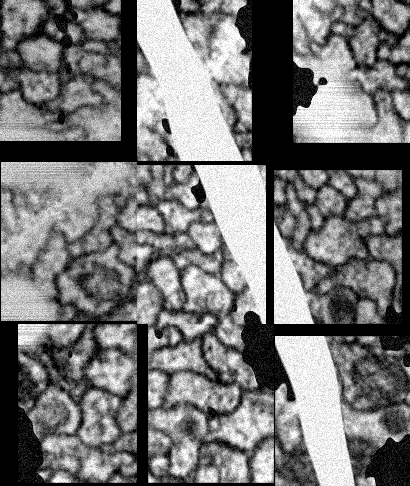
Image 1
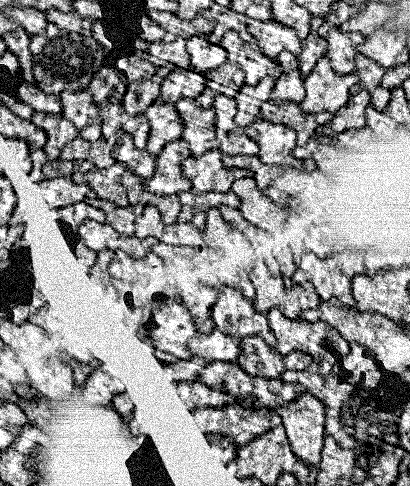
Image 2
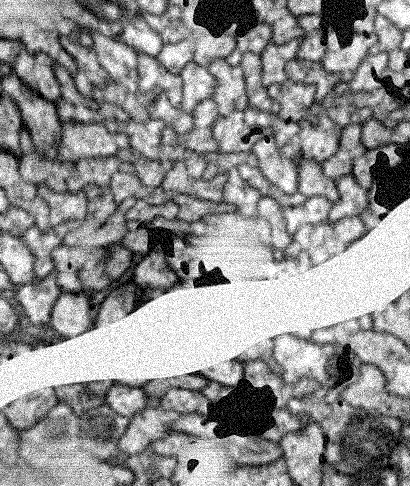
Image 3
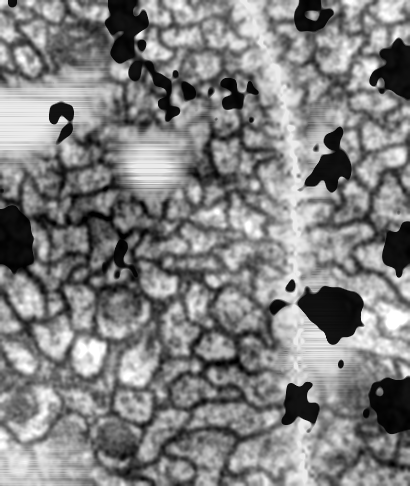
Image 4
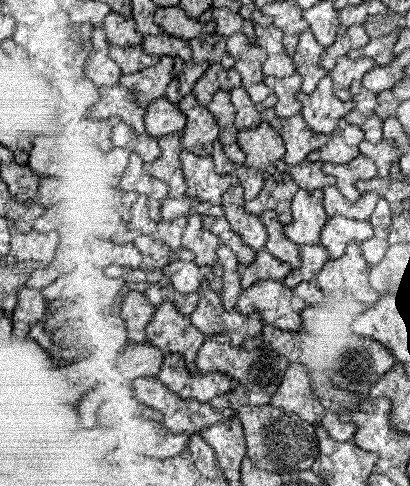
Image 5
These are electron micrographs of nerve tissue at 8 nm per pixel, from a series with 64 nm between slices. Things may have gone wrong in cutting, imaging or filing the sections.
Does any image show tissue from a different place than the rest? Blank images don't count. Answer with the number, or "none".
none

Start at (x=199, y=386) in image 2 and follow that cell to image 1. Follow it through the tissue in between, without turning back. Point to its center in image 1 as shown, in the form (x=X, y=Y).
(x=189, y=356)

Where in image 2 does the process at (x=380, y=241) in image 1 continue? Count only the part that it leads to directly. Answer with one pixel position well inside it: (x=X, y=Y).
(x=387, y=294)

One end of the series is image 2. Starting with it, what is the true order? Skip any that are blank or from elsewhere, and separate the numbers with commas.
2, 3, 4, 5, 1

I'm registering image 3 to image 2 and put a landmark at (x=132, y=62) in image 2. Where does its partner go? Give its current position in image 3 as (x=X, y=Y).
(x=168, y=28)

